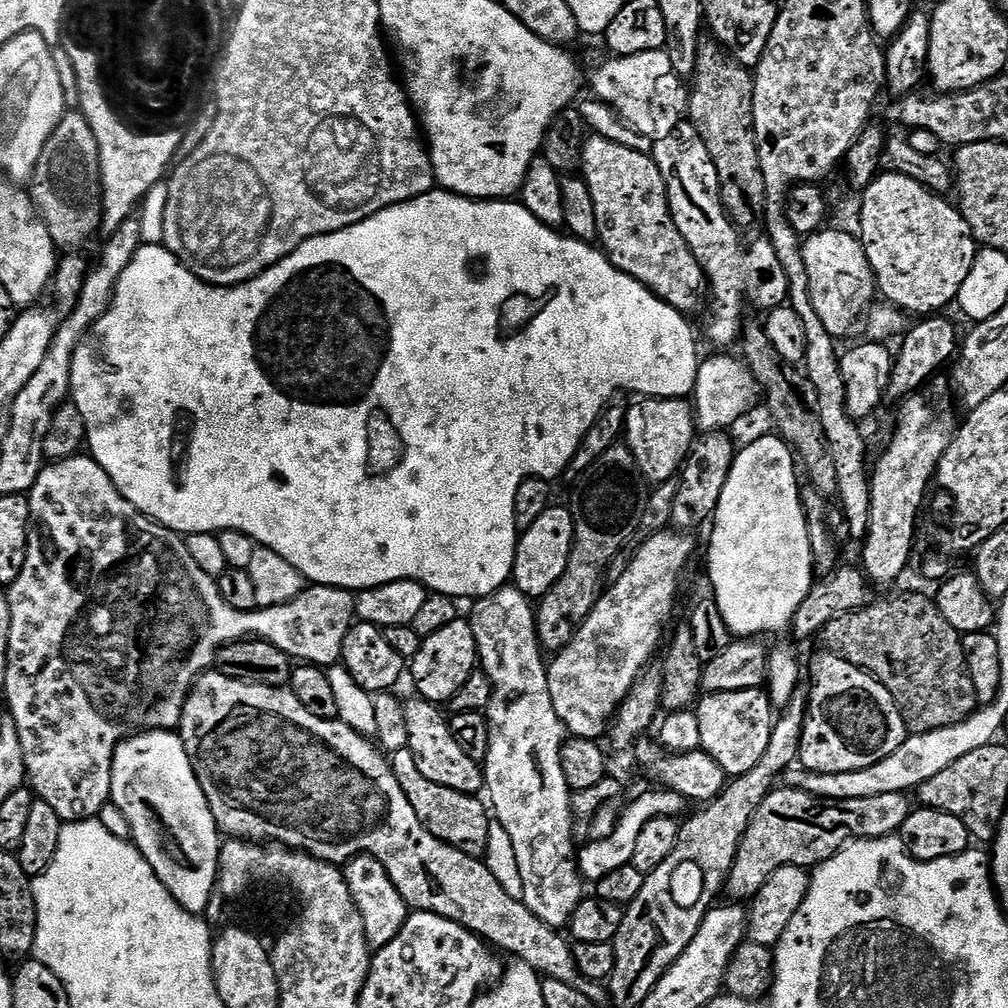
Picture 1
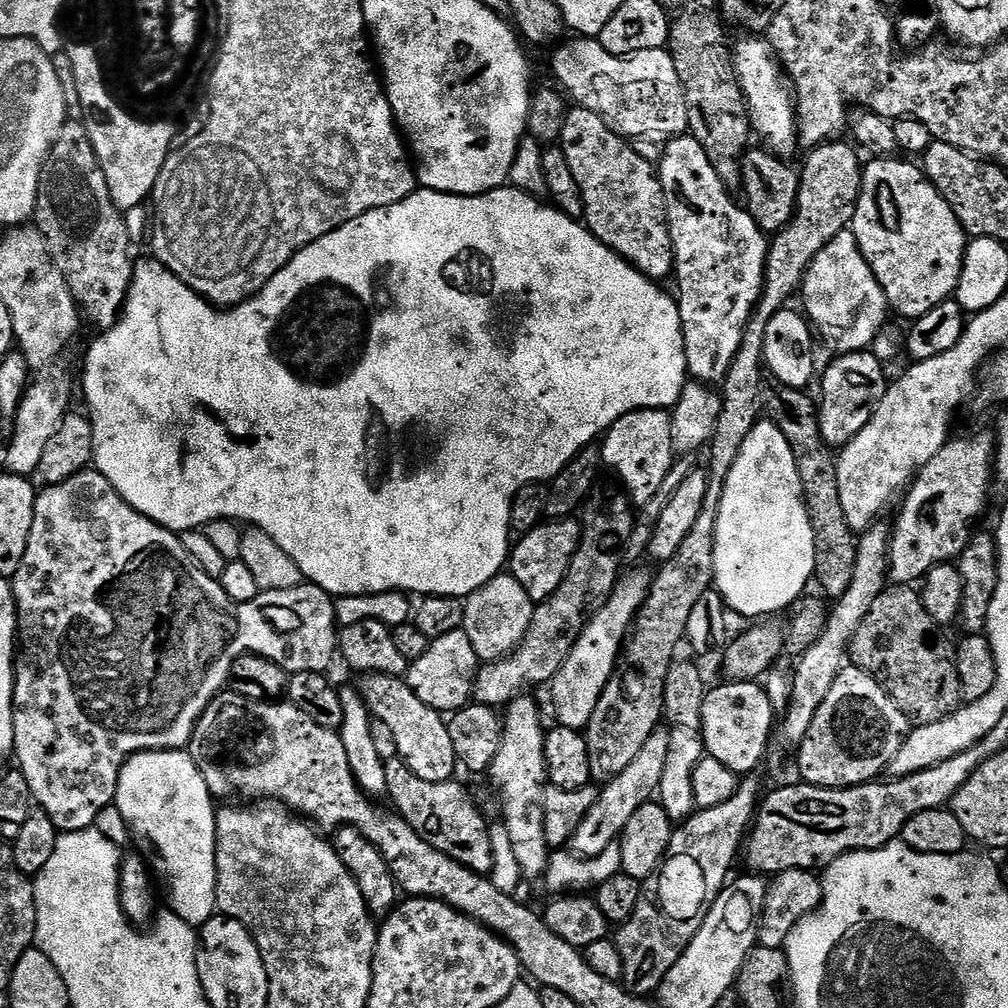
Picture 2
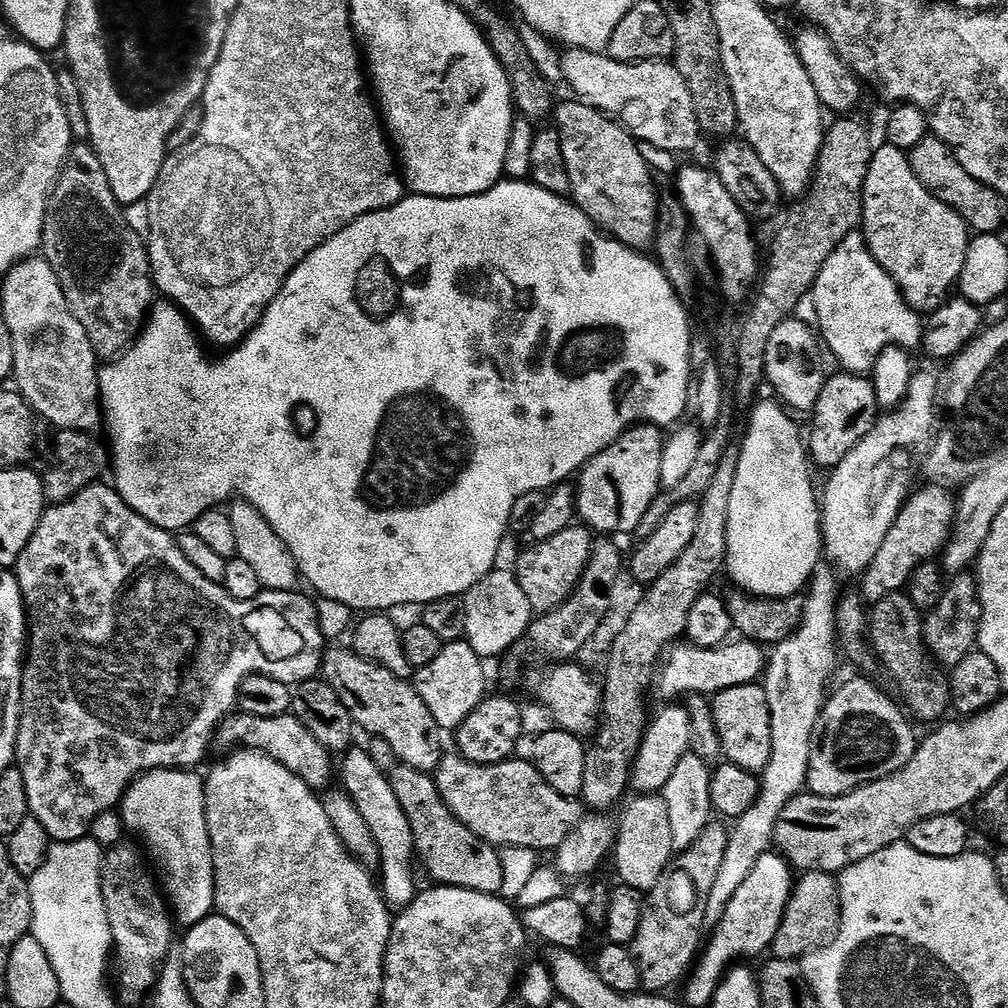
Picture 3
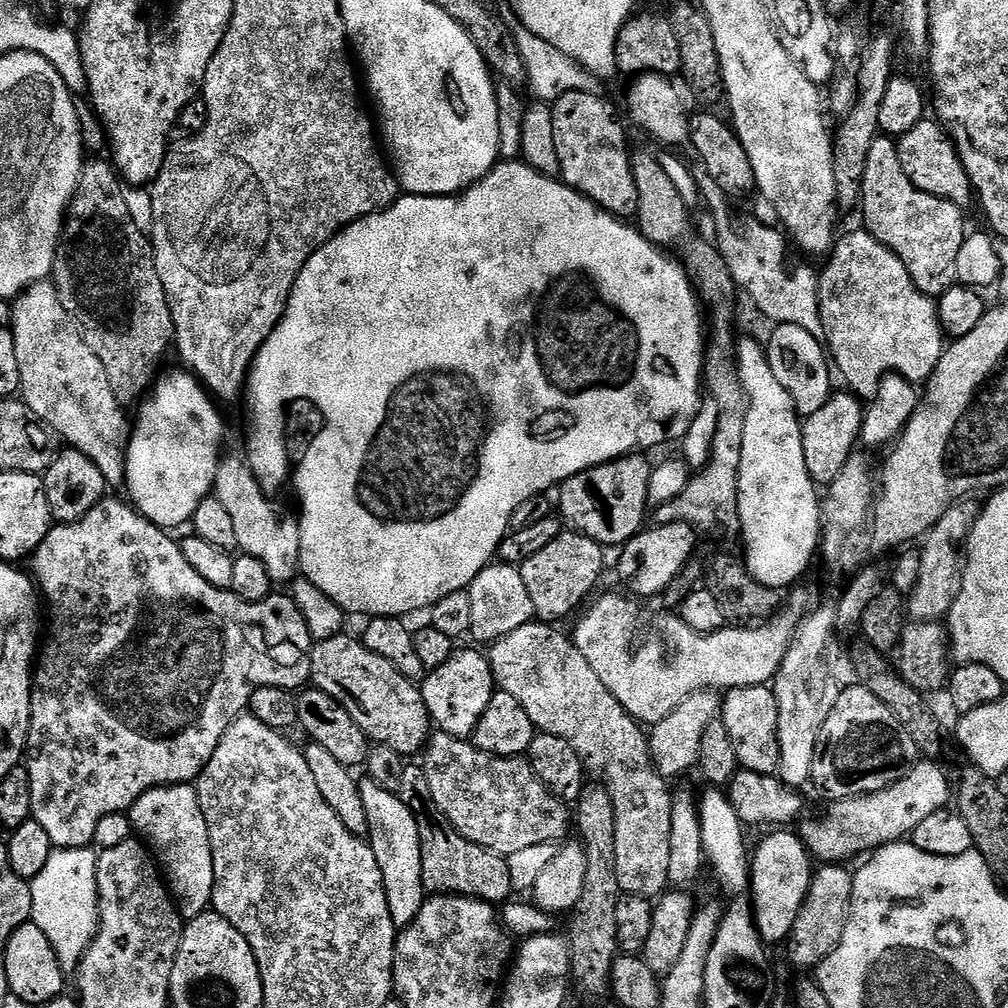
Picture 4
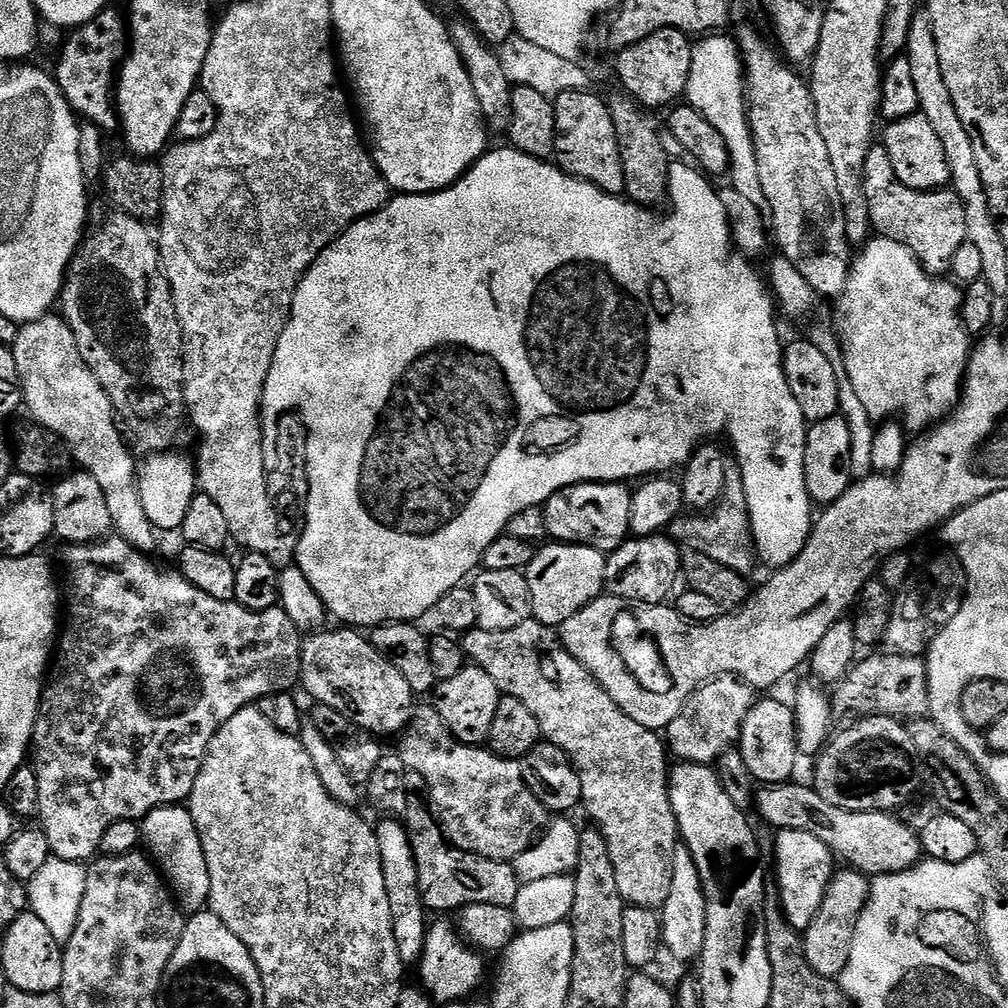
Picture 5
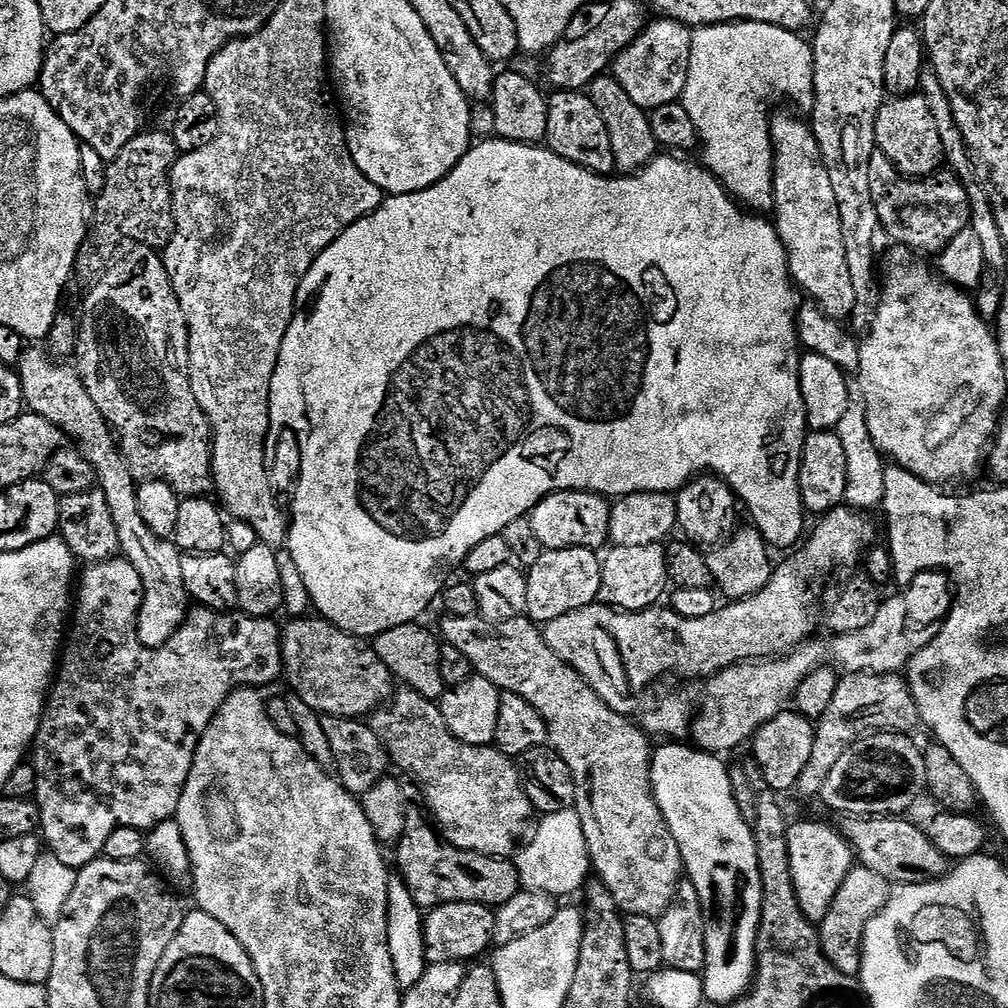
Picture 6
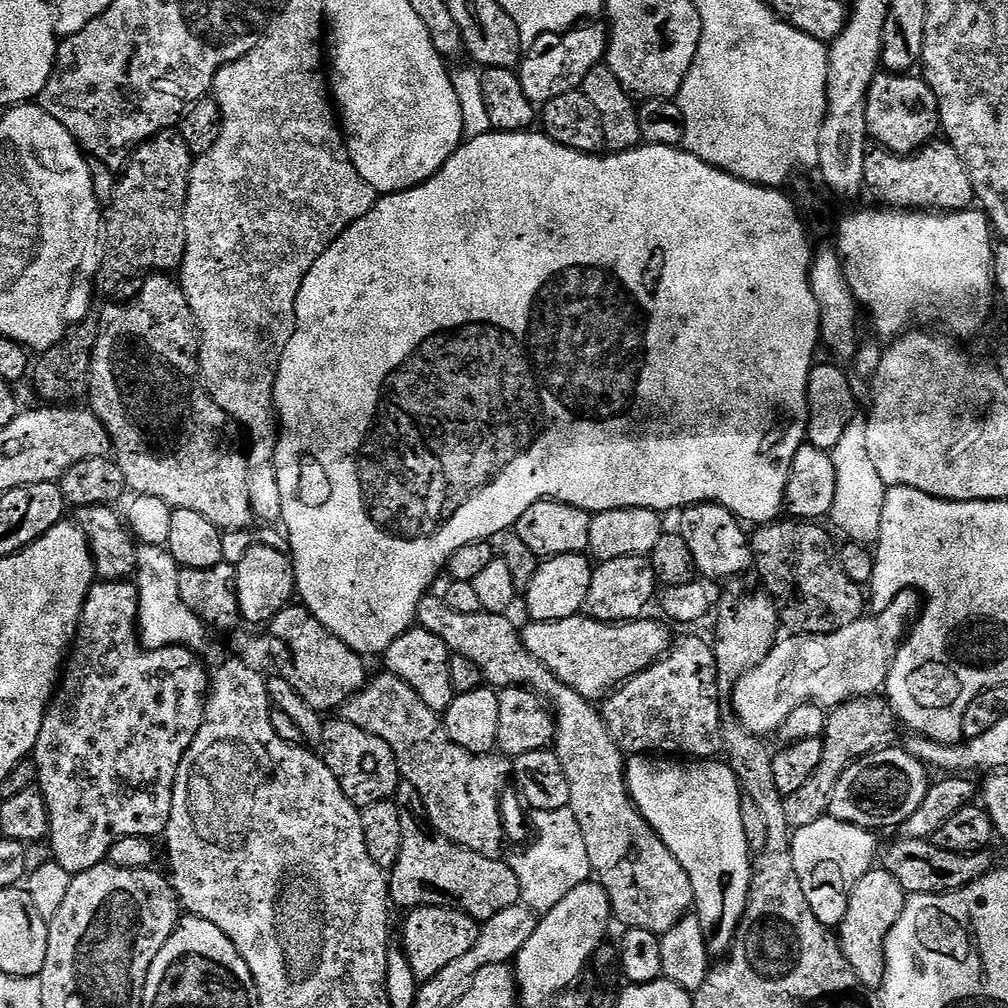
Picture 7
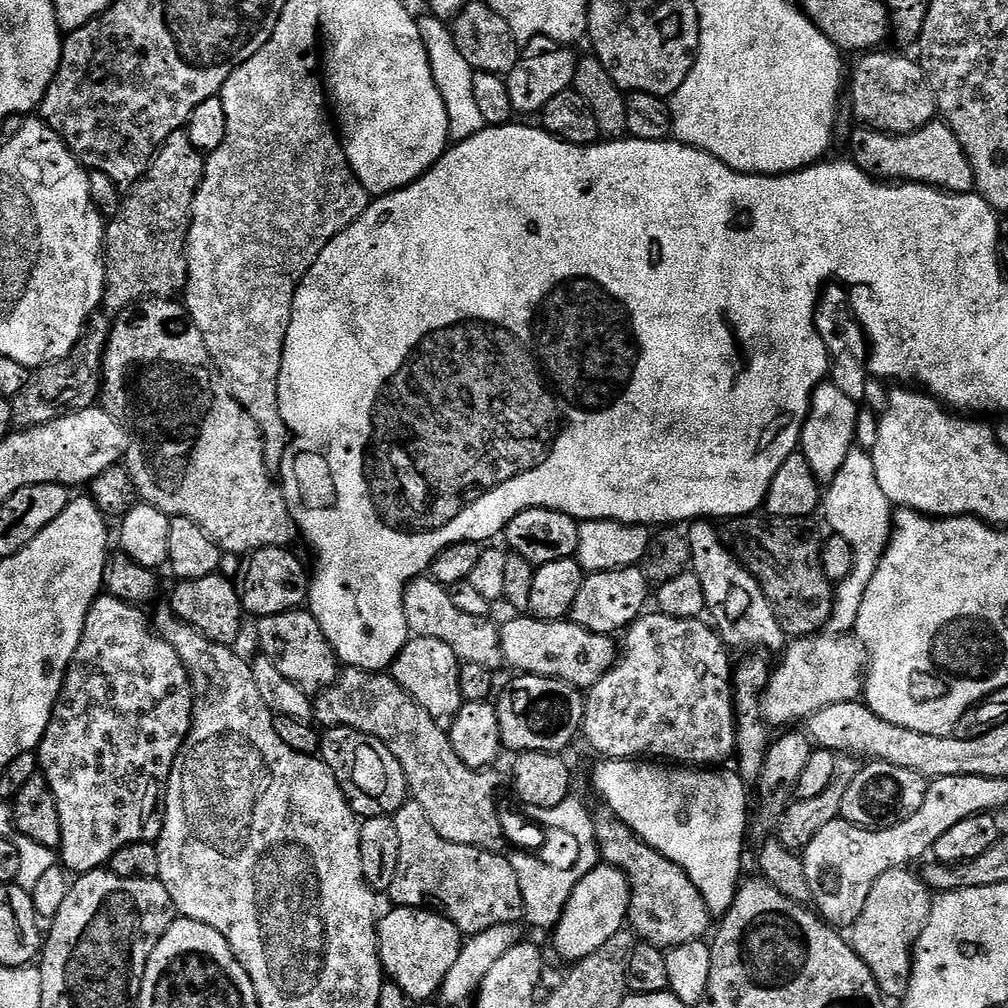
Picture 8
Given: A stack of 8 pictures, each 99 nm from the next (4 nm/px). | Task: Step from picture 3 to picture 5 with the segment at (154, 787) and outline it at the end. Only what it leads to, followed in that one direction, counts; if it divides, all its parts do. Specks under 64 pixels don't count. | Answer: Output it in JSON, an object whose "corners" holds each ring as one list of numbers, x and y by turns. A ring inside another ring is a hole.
{"corners":[[167,804,146,814,140,824,143,843,165,881,171,885,170,891,177,904,185,913,195,914,208,908,210,898,210,874,206,870,206,854,202,854,202,842,194,826,194,818,187,807]]}

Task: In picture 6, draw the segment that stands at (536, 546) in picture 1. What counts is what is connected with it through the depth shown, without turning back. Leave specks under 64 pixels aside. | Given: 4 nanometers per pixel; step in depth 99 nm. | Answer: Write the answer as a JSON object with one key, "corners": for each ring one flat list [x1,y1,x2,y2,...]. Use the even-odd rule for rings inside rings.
{"corners":[[567,548,566,550,545,550,542,558,527,569,526,613,529,620,537,626,550,623,562,614,582,610,582,606,597,603,602,586,601,557,590,548]]}

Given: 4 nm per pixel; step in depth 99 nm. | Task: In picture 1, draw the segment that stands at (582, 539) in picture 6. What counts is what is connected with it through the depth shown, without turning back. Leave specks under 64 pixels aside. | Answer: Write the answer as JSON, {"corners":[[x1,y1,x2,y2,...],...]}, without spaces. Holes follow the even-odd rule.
{"corners":[[640,398,628,409,624,423,623,443,628,445,630,454,634,454,634,462,644,475,649,485,659,486,662,482,673,479,684,467,684,459,688,457,694,441,698,436,696,413,689,401,684,398]]}

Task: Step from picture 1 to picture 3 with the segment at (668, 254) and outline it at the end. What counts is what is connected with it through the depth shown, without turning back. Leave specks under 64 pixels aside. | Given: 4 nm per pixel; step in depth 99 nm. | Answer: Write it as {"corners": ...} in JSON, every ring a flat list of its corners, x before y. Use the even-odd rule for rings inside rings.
{"corners":[[579,98,571,99,565,104,557,103,554,108,554,127,560,133,562,154,566,158,566,170,570,174,571,199,605,236,622,242,628,248,651,249,656,242,662,196,661,193,656,193,657,177,639,153,637,138,625,129,619,120,592,108]]}

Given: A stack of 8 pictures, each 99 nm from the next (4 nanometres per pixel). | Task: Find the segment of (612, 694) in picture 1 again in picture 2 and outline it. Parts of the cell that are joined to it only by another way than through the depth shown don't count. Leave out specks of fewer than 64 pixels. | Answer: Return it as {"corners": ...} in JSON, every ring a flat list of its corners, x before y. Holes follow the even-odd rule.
{"corners":[[632,572,621,575,616,582,616,589,612,597,594,614,594,618,588,621,584,627,584,633,578,638,574,650,562,662,562,670,552,680,552,708,556,711,559,727,587,729,590,716,594,714,594,706,598,706,598,698,602,698,602,690,610,682,610,678,616,672,616,666,620,663,625,643,631,633,632,625,640,614,640,607,646,602,648,592,652,589,651,575,644,572]]}

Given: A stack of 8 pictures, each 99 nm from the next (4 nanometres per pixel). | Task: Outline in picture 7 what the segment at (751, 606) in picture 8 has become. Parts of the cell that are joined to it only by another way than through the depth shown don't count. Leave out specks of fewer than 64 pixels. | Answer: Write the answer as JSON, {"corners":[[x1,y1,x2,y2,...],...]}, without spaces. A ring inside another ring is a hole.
{"corners":[[715,502,691,504,679,513,680,537,690,546,690,558,694,558,697,573,703,579,713,582,732,580,743,572,753,569,752,546,749,533,743,532,741,521,726,506]]}

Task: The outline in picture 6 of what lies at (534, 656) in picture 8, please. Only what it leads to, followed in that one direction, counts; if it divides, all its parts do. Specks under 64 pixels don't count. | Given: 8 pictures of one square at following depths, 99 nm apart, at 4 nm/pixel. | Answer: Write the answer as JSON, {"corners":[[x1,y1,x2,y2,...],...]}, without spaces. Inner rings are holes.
{"corners":[[848,506,823,513,817,519,820,521,817,522,816,529,807,533,802,546,791,553,793,556,775,565,766,587,750,598,733,600,717,607,716,612,706,614,706,618,682,618,668,606,648,608,645,612,622,612,597,602,582,606,582,610,562,614,562,618,554,618,543,625,544,641,550,646,550,650,554,650,554,654,558,654,558,658,562,658,562,662,569,664,592,687,594,694,598,694,598,698,602,698,602,702,606,702,610,710,614,710,619,716,631,717,636,708,632,692,650,687,655,680,660,680,671,672,676,676,711,678,732,664,779,658,805,643,816,628,816,612,808,608,808,584,826,579,839,568,852,568,855,564,857,567,863,561,868,549,877,543,876,528,868,516,871,515]]}

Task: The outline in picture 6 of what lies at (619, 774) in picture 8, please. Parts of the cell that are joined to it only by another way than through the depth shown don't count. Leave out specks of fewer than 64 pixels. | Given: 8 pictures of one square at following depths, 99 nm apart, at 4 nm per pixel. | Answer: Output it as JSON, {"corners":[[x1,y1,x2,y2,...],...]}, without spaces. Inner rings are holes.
{"corners":[[664,742,661,745,661,748,657,747,652,753,652,796,656,799,658,810,662,810,662,818,666,818,666,826,670,826,670,834,674,834,674,842,678,842,687,883,692,884,694,890,698,890,698,898,704,915,704,929,706,930,706,962,702,973,704,998,709,1005,712,1003,731,1006,735,1000,739,1000,751,989,756,974,756,935,762,914,762,874,758,870,758,854,756,853,756,843,752,837,752,825,742,822,742,814,738,810,738,802,734,802,734,794,730,786,729,765,723,764,720,761,723,759,719,755,699,751,692,746,687,748,687,743,684,742]]}

